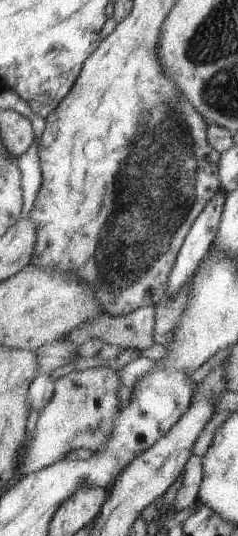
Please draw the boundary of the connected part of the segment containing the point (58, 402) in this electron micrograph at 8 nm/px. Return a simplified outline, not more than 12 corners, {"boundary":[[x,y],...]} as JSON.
{"boundary":[[124,349],[56,381],[21,451],[24,476],[101,451],[121,409]]}

